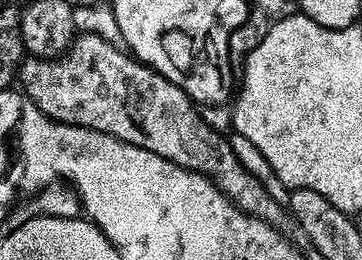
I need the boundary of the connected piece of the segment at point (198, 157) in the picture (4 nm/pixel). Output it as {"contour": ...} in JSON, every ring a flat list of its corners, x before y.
{"contour":[[78,34,66,49,66,53,59,58,27,57,19,66,16,78,20,83,21,93,29,101,34,102,36,108,40,108,40,112,44,112,52,121,92,128,116,136,128,144,136,144,176,164,179,170,193,170,195,174,202,174,210,179,211,183,245,214,250,214,275,228,285,227,286,218,288,222,288,212,283,203,282,206,278,203,279,199,270,193,263,179,257,174,249,174,238,163,231,139,217,134,202,119,203,111,186,95,184,88,172,84,172,80,160,76,153,68,139,62,121,45,104,40,95,34]]}

